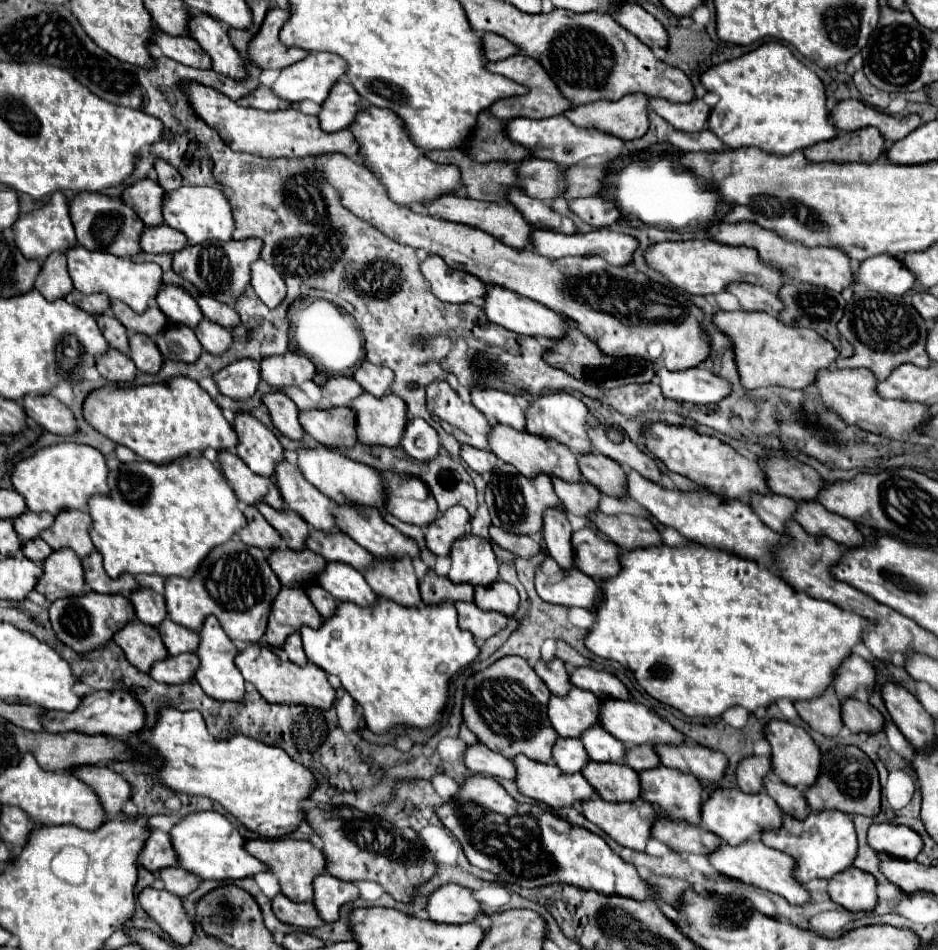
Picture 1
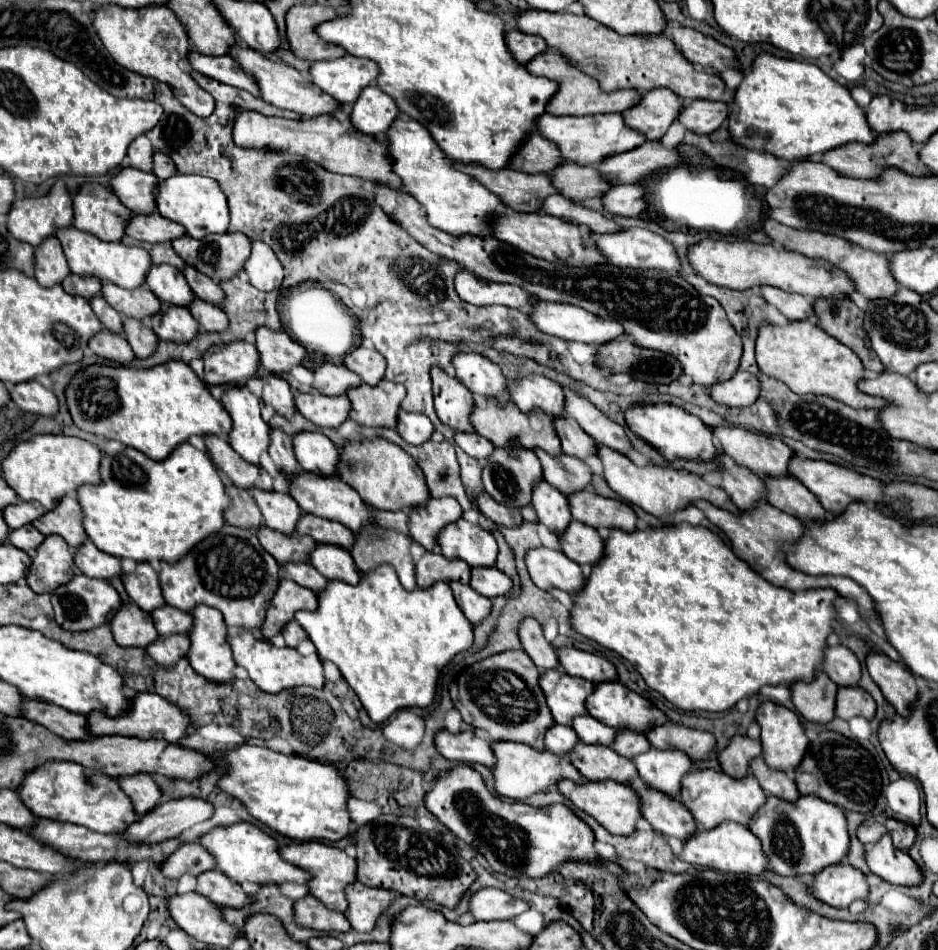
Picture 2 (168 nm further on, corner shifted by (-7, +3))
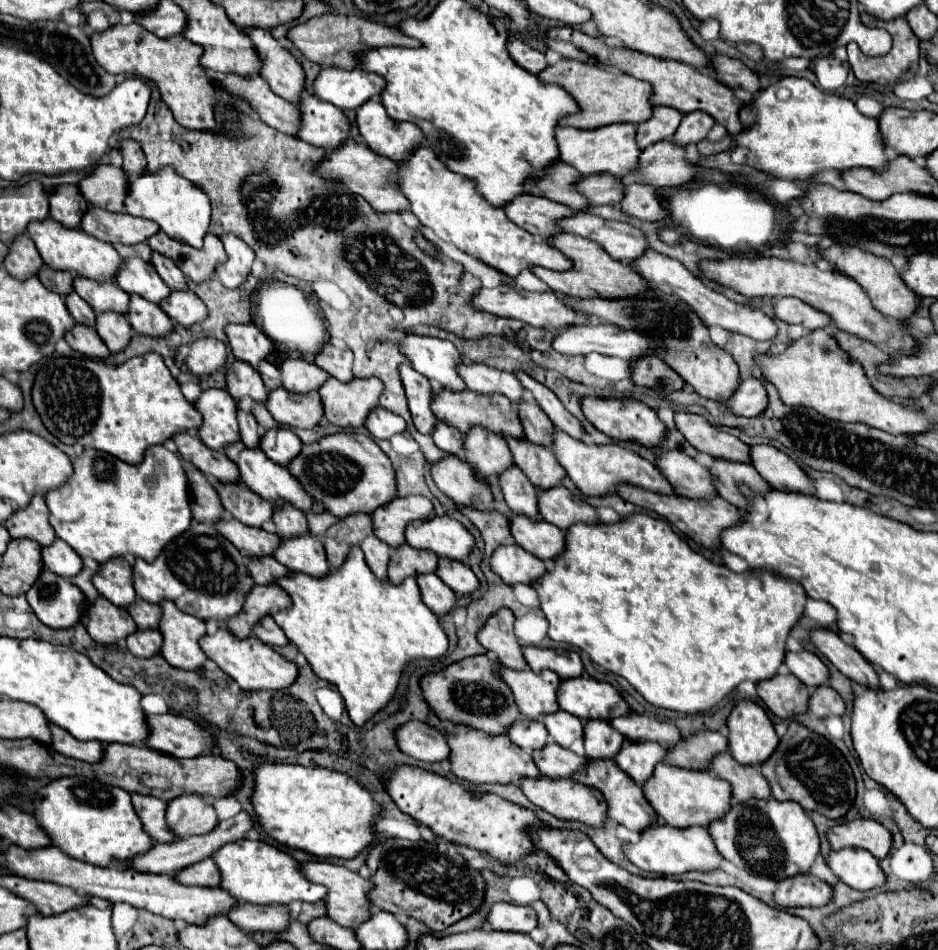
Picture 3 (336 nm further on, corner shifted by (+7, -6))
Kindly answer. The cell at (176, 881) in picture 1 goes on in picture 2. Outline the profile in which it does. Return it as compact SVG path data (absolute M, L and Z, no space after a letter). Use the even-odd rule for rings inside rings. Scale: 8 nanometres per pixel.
M218 870L212 872L204 872L202 876L196 878L196 892L206 896L210 902L214 904L222 904L222 906L234 906L234 908L242 908L250 898L248 894L240 888L240 884L232 882L228 876L224 876Z

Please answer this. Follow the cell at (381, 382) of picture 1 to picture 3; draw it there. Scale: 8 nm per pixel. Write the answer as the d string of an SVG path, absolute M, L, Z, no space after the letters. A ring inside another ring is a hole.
M326 343L314 359L318 367L322 367L328 375L336 377L342 383L352 381L352 361L354 361L354 355L350 349L340 349L332 343Z

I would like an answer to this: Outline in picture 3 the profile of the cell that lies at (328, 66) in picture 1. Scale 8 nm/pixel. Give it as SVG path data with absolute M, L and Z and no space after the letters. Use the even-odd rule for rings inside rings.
M322 69L314 81L314 91L322 101L336 105L338 109L358 109L370 97L378 97L384 91L384 79L364 69Z

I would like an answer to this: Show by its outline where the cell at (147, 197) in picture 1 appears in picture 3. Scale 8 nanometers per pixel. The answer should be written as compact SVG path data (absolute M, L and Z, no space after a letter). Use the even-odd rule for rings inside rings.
M98 165L92 175L80 183L80 193L90 205L120 213L124 209L124 197L128 193L128 177L114 165Z

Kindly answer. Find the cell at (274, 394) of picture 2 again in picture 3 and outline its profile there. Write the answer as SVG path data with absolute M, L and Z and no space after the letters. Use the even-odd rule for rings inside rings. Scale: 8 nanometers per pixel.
M234 361L232 367L226 369L226 383L228 383L226 387L228 393L236 399L242 399L248 395L254 401L264 403L268 397L268 391L260 379L260 373L244 361Z

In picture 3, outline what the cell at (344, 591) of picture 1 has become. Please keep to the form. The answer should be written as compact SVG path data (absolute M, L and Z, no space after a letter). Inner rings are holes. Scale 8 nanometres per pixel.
M312 533L282 539L274 559L288 567L288 571L306 573L312 577L324 577L330 569L322 541Z

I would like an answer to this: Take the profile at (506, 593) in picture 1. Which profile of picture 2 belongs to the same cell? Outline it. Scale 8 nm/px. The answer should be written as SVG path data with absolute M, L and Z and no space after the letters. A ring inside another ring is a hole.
M472 568L470 586L486 598L496 598L496 596L508 596L514 584L498 568Z

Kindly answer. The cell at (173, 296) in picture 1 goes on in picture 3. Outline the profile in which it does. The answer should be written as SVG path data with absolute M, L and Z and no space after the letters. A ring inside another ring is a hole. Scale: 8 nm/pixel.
M138 257L120 263L120 269L116 273L116 283L126 293L138 293L140 297L152 303L160 303L170 295L168 285L160 279L156 269Z

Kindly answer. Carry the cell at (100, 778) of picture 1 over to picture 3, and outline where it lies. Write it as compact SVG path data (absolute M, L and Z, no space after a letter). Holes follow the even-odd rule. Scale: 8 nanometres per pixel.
M132 795L132 803L144 823L144 831L148 831L152 839L160 843L172 843L178 839L166 823L166 801L160 801L150 795Z

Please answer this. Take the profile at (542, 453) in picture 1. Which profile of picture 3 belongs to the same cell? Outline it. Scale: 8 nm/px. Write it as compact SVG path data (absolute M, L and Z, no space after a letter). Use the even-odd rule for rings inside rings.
M440 389L440 391L434 391L432 413L436 415L438 421L454 425L462 433L466 433L472 425L482 425L482 427L486 427L486 429L490 429L494 433L502 433L502 435L508 433L512 437L524 437L516 405L512 401L508 401L504 395L500 395L500 393L482 395L482 393L472 393L470 389L464 389L464 391Z

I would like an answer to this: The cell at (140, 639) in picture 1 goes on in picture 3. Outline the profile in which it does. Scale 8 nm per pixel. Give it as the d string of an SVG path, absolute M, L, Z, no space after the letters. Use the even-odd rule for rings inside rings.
M98 597L84 613L82 623L90 637L100 645L110 645L116 639L124 639L136 633L136 623L126 609L112 605L106 597Z

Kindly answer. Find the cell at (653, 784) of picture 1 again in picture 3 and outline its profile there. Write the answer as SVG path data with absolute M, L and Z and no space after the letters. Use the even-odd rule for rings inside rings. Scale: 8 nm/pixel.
M624 741L620 755L614 757L624 773L628 773L636 785L642 785L654 771L656 763L664 761L664 747L652 741Z

